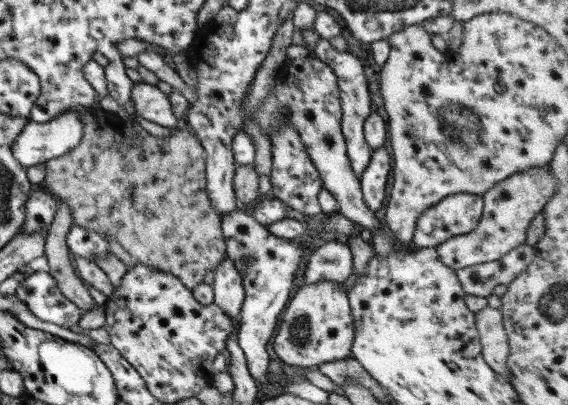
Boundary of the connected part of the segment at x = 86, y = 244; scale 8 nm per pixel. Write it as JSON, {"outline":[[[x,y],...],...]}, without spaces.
{"outline":[[[72,225],[66,237],[68,249],[77,256],[92,261],[94,257],[106,257],[111,253],[108,242],[96,231],[80,225]]]}

